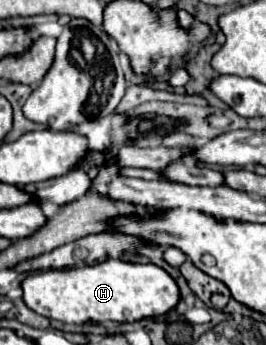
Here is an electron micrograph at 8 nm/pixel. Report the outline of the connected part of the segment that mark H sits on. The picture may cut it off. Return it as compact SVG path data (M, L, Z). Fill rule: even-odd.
M105 260L93 266L67 270L41 270L23 280L23 302L37 314L59 322L137 322L163 316L179 302L177 282L155 264Z

